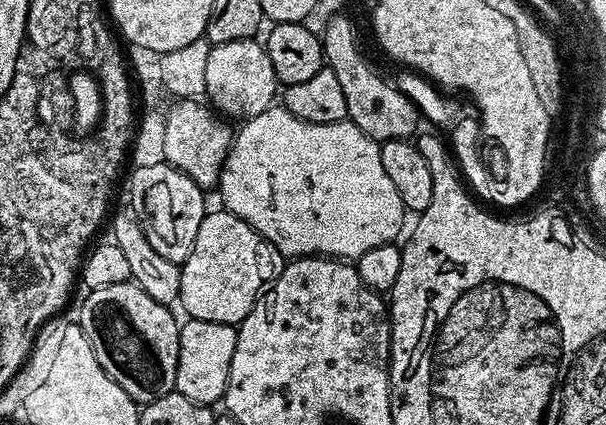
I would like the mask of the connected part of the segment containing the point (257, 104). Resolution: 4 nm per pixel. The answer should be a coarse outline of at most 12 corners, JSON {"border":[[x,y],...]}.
{"border":[[255,38],[211,46],[205,96],[247,119],[276,99],[279,82]]}

